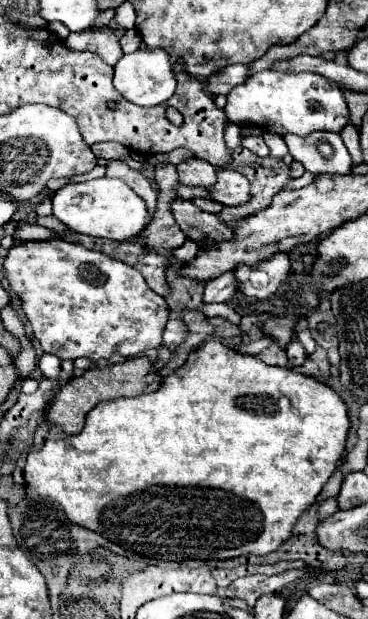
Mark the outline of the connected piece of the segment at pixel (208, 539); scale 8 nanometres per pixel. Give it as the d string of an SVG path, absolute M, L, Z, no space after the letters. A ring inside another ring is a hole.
M212 339L202 347L198 347L196 351L192 351L188 361L176 373L168 375L158 391L138 395L138 397L118 397L118 399L98 403L86 415L86 425L78 435L66 435L56 425L50 427L50 433L44 439L42 447L32 449L28 453L28 463L24 469L26 493L30 499L50 499L52 503L60 505L60 509L72 523L84 529L90 529L110 539L112 543L118 543L124 549L150 559L160 559L160 561L204 559L206 561L206 559L232 559L246 553L268 555L290 539L294 523L316 501L324 483L334 473L338 459L346 449L348 429L350 429L348 409L340 399L340 395L334 393L328 385L318 383L316 379L296 373L292 369L266 365L252 355L242 355L238 351L224 347L218 339ZM154 491L156 491L156 519L152 509L146 513L146 507L148 507L146 501L154 497Z

